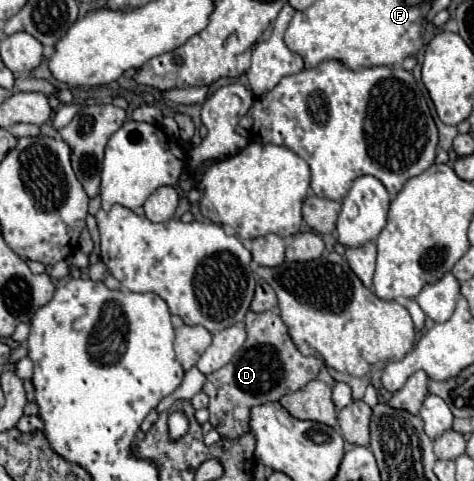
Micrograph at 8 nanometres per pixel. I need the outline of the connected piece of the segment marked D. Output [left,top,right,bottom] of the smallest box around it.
[203,311,335,439]

